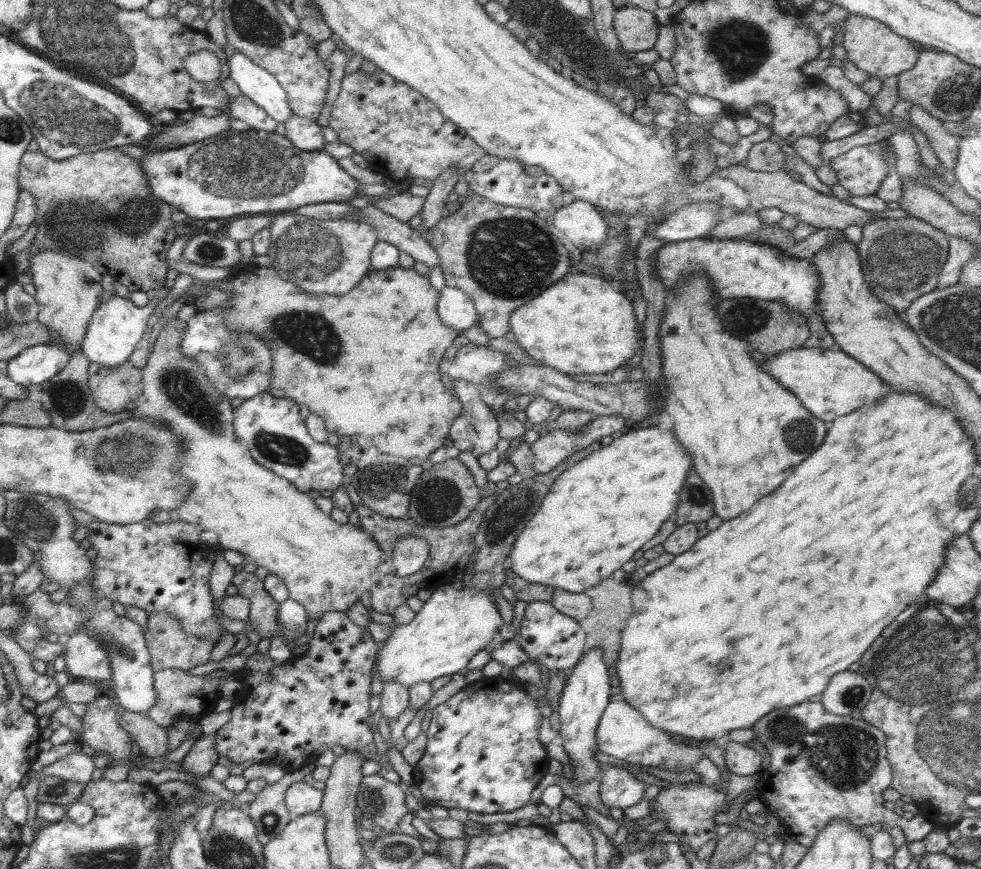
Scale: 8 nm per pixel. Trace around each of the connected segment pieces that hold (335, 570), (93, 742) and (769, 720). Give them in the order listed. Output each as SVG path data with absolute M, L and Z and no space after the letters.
M178 318L164 322L164 326L162 326L156 344L153 349L151 349L152 351L150 351L150 354L148 354L146 366L140 369L140 371L142 371L142 396L140 396L134 404L130 404L130 406L126 408L132 412L131 417L146 417L146 419L150 419L150 421L168 422L168 426L172 426L172 430L178 432L178 434L186 440L188 452L180 452L180 454L186 454L186 456L182 458L182 462L180 462L178 469L179 472L189 480L191 486L190 494L186 496L184 504L176 509L178 518L184 522L188 522L188 524L200 526L202 531L211 530L218 536L218 545L224 550L236 550L236 552L240 552L240 554L245 556L246 561L254 562L256 566L262 566L262 568L269 570L269 574L274 574L274 576L282 578L282 582L286 584L286 588L288 592L290 592L289 598L299 602L304 607L307 620L318 620L322 614L328 611L346 612L350 606L354 606L356 602L360 601L360 596L362 596L362 594L368 594L368 596L370 596L370 588L379 586L380 580L392 572L392 569L390 569L390 556L384 549L380 548L380 545L374 540L374 537L372 537L370 533L364 531L362 528L354 527L354 525L350 525L350 523L342 524L334 521L334 519L330 518L329 514L324 514L324 512L316 506L315 500L310 498L308 493L299 491L290 482L287 482L273 471L267 470L264 466L259 465L258 462L252 458L250 452L248 452L248 448L242 446L242 442L238 442L238 438L236 438L236 434L234 434L233 424L235 409L231 408L230 399L224 398L224 396L220 396L220 394L216 392L216 388L208 382L206 372L204 372L202 366L200 366L196 360L188 360L188 358L179 351L179 339L186 329L186 326L186 322Z
M100 693L97 699L87 705L87 712L81 718L84 729L79 735L94 751L101 751L115 760L131 760L134 757L133 739L119 724L119 714L113 705L113 698Z
M813 699L805 701L804 703L798 704L796 706L790 706L785 710L780 708L779 710L774 710L768 712L763 718L760 718L758 722L754 724L754 727L751 728L754 732L754 739L758 740L764 750L770 755L770 767L763 771L762 776L756 783L755 790L757 792L757 799L767 807L774 815L780 820L780 825L784 827L787 831L787 834L792 836L796 842L803 844L811 844L816 838L816 834L820 833L826 826L829 826L829 823L839 819L840 821L847 821L848 825L851 825L853 828L861 829L862 827L868 825L884 825L882 831L889 830L890 828L900 828L908 841L913 840L923 840L925 836L928 836L931 831L934 830L934 827L928 820L925 818L925 814L916 815L911 820L905 820L903 816L898 816L892 810L886 809L883 804L885 802L882 792L886 790L893 780L892 778L892 768L887 760L887 747L885 746L885 735L882 733L882 730L871 726L868 722L864 720L856 720L851 718L851 716L837 716L836 714L831 714L827 712L823 705L818 701L818 699Z

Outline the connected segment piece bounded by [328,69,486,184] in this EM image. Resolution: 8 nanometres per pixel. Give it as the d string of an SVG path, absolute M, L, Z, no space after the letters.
M376 69L372 73L358 70L344 75L340 92L328 116L328 127L336 131L340 141L352 146L355 153L364 156L368 169L386 178L393 178L394 182L398 183L405 181L411 184L414 180L428 180L433 183L446 168L452 166L456 166L456 172L462 177L474 162L486 155L485 150L478 146L464 129L444 118L433 102L404 84L404 81L392 78L382 69Z

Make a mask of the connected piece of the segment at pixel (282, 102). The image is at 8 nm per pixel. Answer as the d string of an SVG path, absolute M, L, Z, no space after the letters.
M237 51L227 58L227 63L229 77L238 84L242 94L258 104L268 116L284 124L295 115L288 105L288 95L276 77L254 64L246 54Z

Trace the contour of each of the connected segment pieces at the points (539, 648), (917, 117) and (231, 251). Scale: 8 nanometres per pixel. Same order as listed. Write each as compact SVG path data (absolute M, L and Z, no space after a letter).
M534 601L527 603L520 631L516 633L513 641L519 644L530 658L533 658L533 662L542 664L544 670L548 668L551 672L567 673L584 655L586 631L576 619L562 614L551 602Z
M912 103L909 120L914 122L921 132L924 132L941 166L953 170L958 156L958 137L948 133L948 129L940 123L940 119L932 116L918 104Z
M204 232L191 238L184 250L185 258L199 266L228 268L242 261L239 243L230 238L217 238Z

